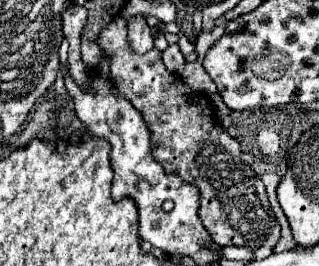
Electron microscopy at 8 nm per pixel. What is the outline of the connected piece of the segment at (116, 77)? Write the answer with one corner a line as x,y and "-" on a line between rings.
116,17
98,37
104,57
110,57
110,79
114,87
142,113
152,137
152,155
168,173
196,185
200,191
200,219
212,241
218,245
274,247
280,241
280,223
276,221
264,183
242,161
242,149
224,127
218,125
216,111
208,95
194,91
162,63
162,53
150,49
138,55
130,49
126,19

